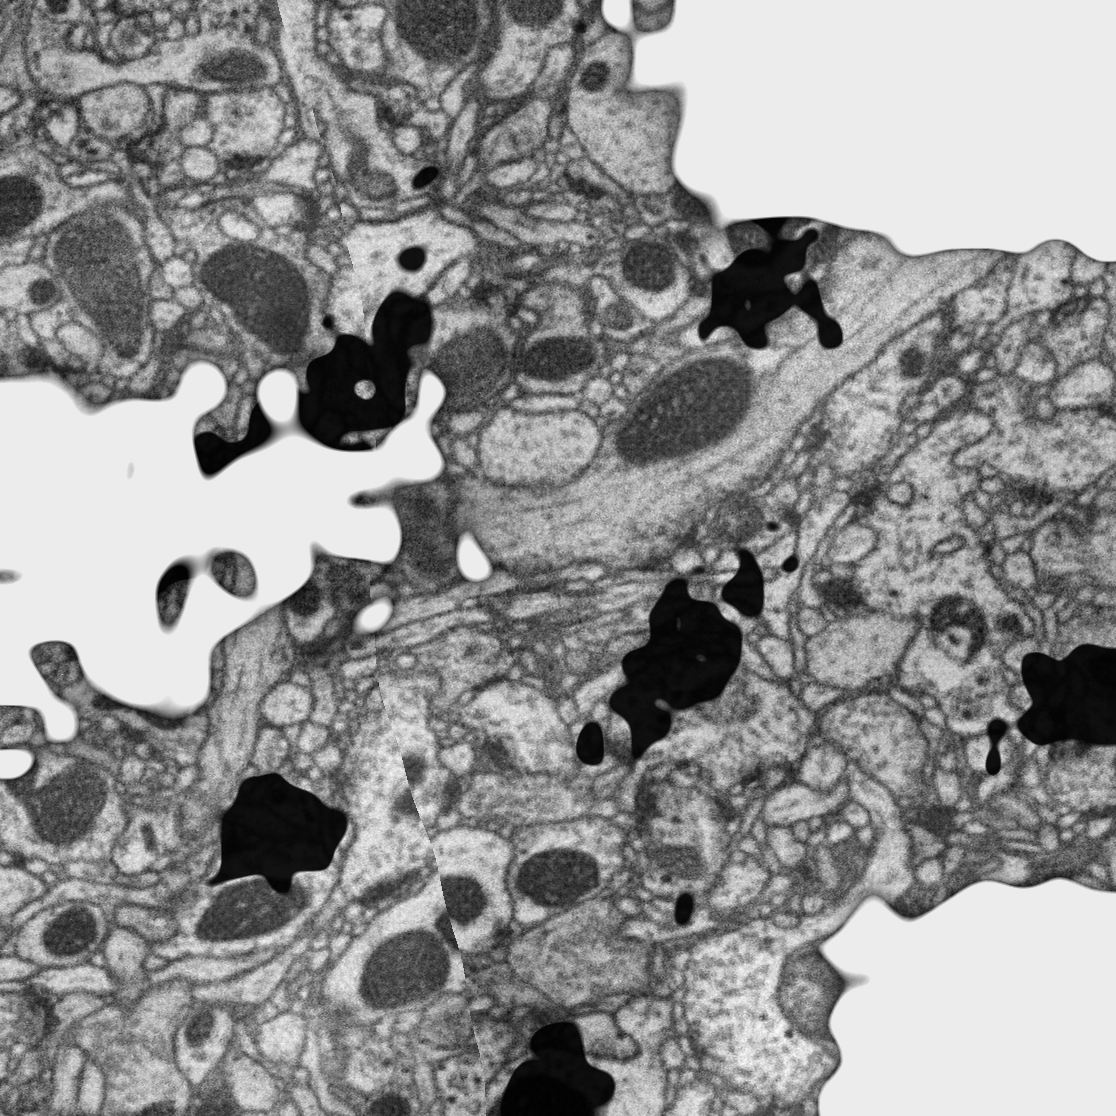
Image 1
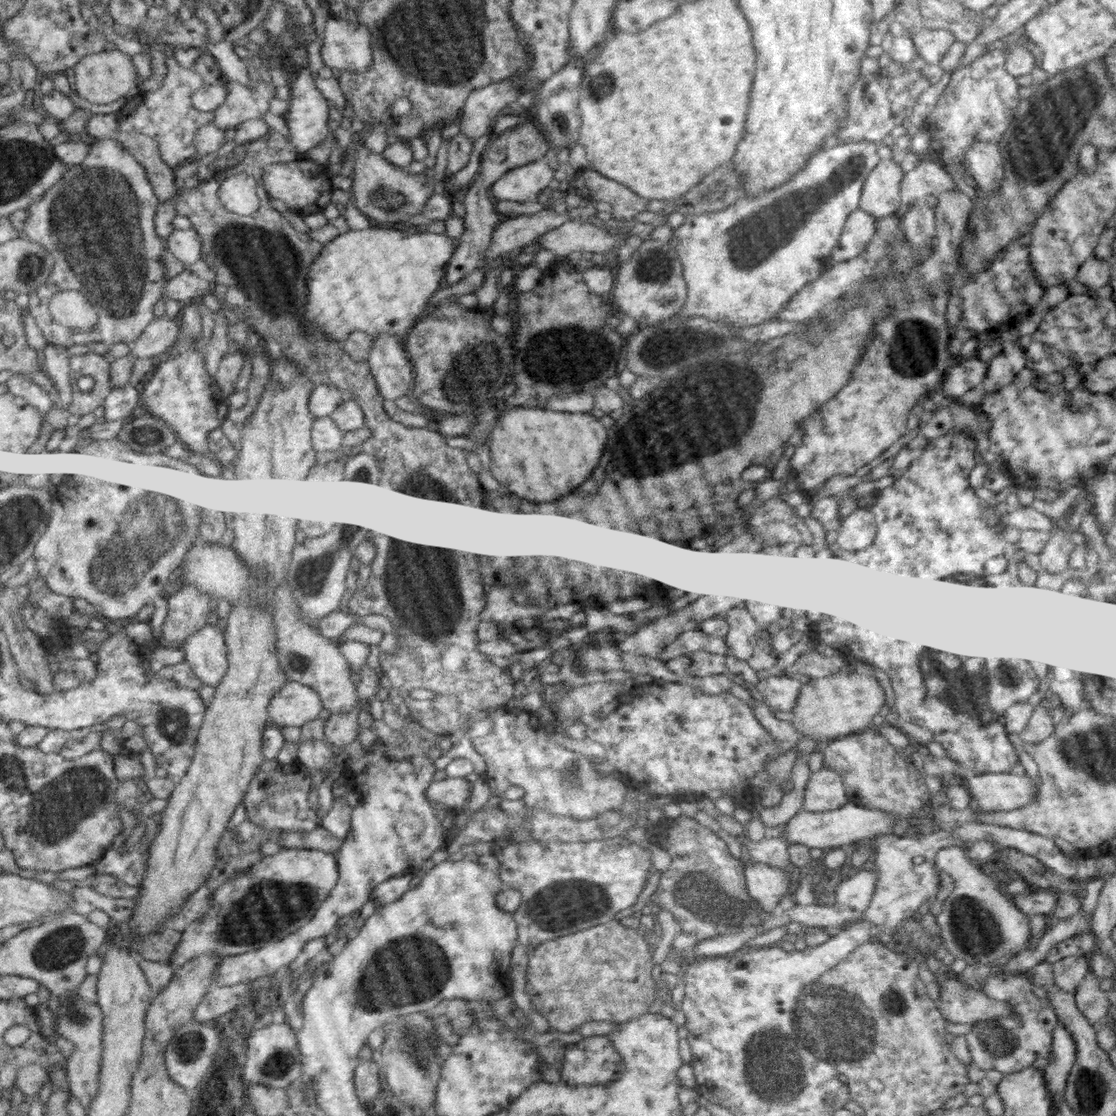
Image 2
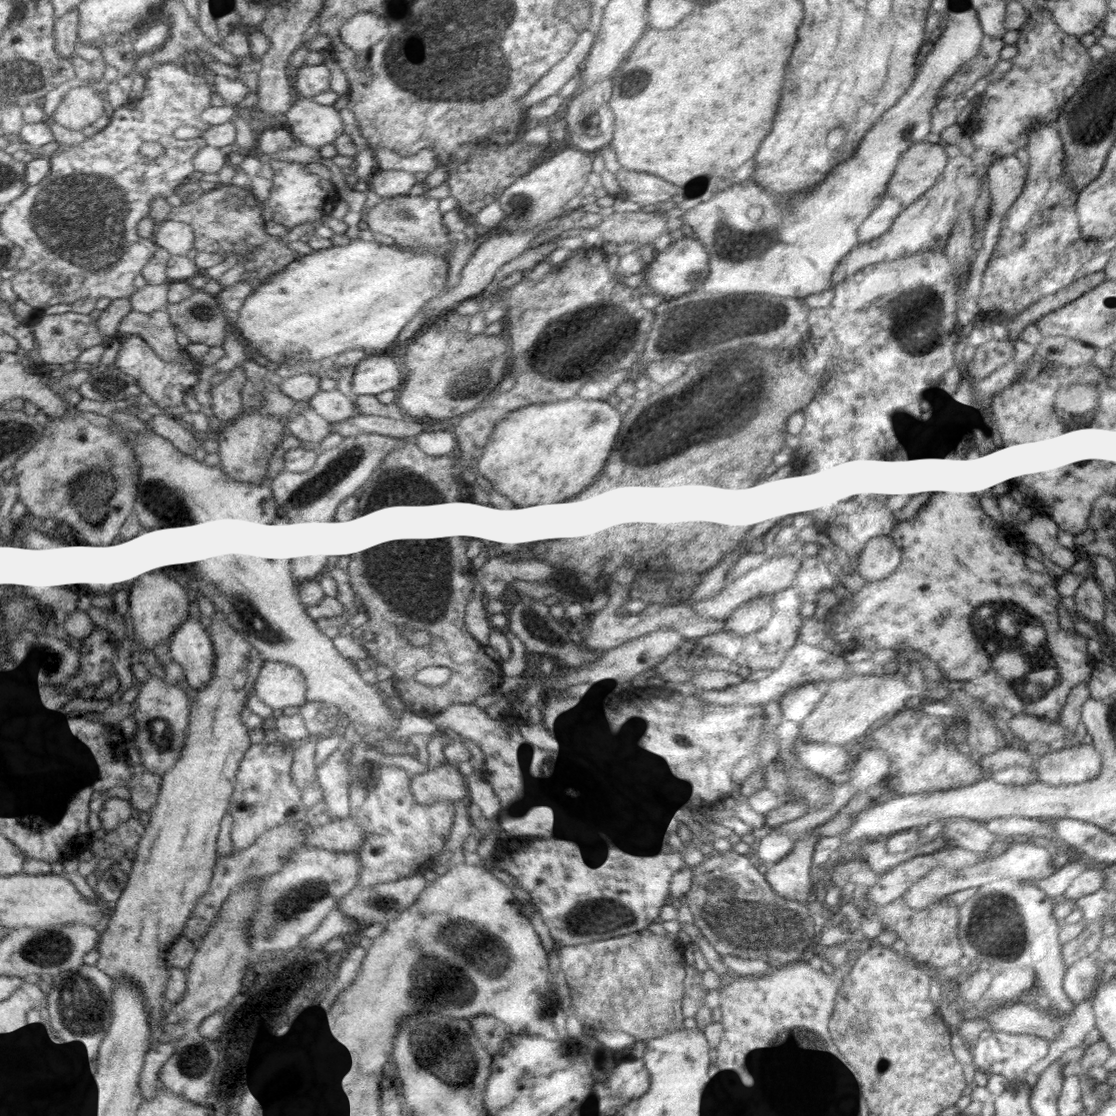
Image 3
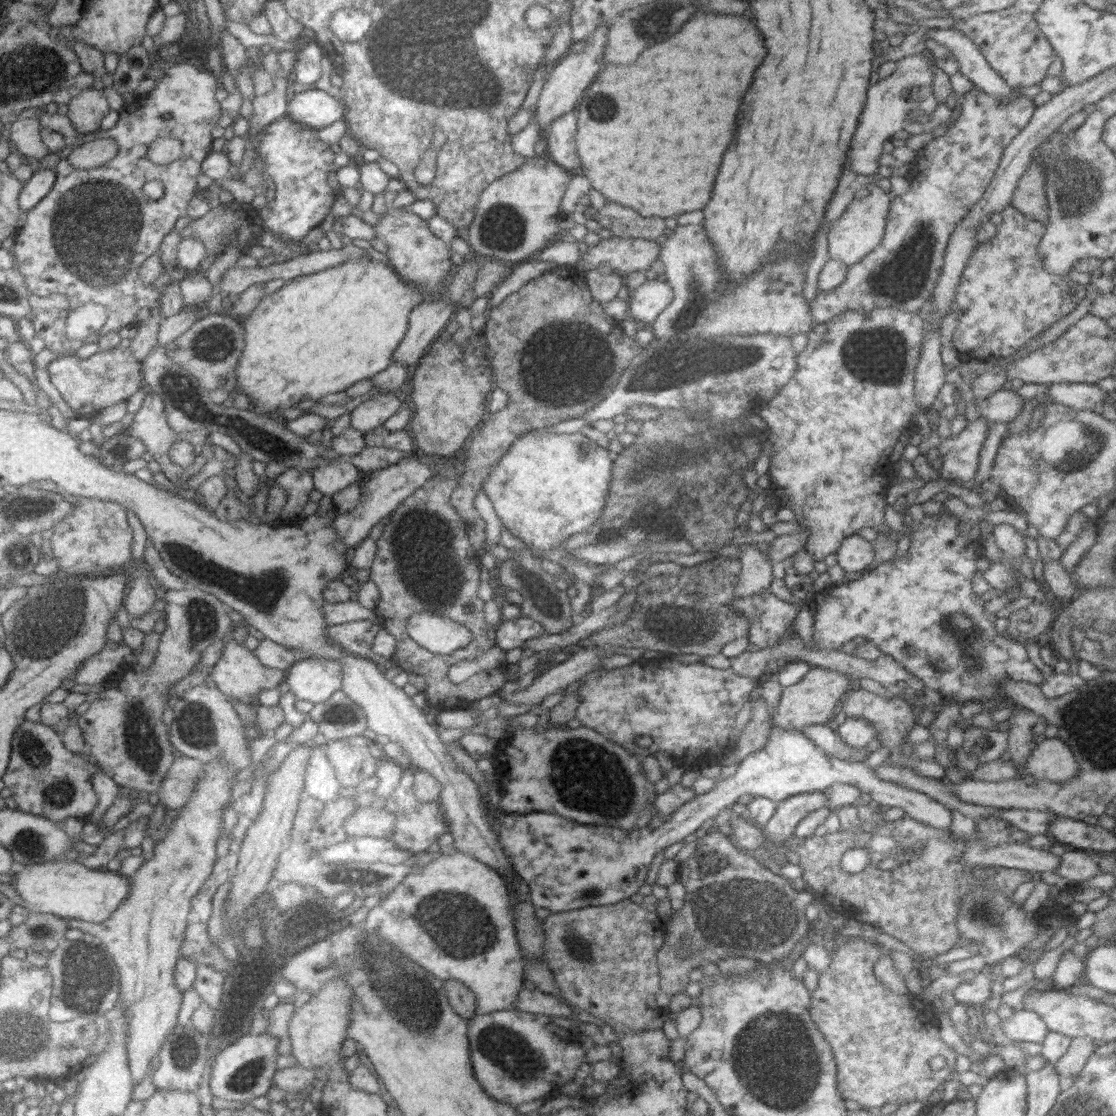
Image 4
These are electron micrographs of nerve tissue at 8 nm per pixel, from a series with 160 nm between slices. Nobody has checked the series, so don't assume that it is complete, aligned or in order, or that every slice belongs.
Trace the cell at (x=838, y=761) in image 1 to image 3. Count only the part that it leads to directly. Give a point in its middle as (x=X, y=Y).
(x=871, y=766)

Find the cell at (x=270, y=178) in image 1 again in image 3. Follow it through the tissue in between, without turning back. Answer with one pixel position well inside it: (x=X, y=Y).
(x=314, y=125)

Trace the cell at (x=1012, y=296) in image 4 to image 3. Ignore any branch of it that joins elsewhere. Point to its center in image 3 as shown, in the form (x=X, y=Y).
(x=1036, y=254)

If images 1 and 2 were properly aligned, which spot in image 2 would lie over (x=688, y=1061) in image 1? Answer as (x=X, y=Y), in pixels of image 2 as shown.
(x=689, y=1082)

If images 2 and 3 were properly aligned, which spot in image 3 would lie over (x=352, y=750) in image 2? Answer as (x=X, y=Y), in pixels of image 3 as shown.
(x=334, y=732)

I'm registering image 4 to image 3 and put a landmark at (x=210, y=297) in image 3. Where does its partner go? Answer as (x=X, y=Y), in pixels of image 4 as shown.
(x=223, y=330)

